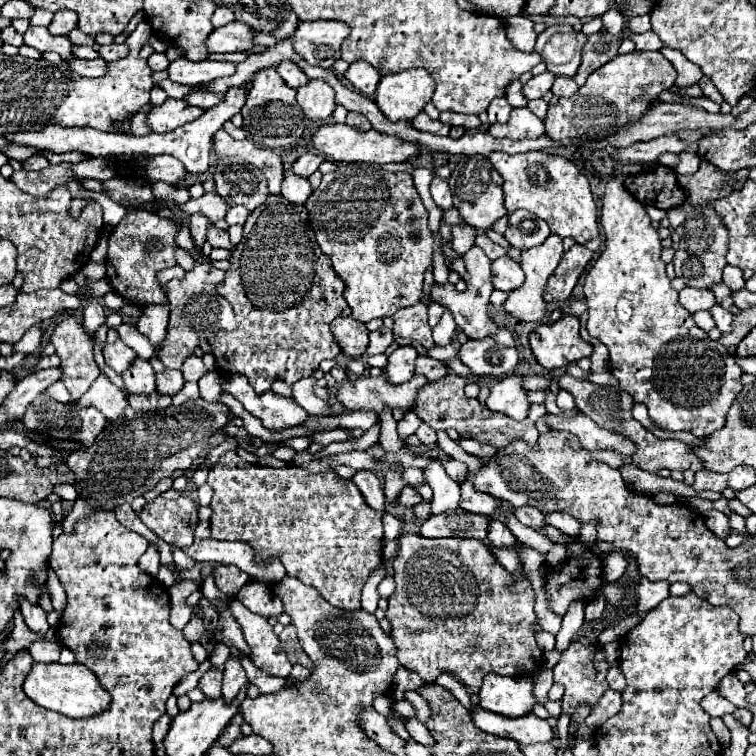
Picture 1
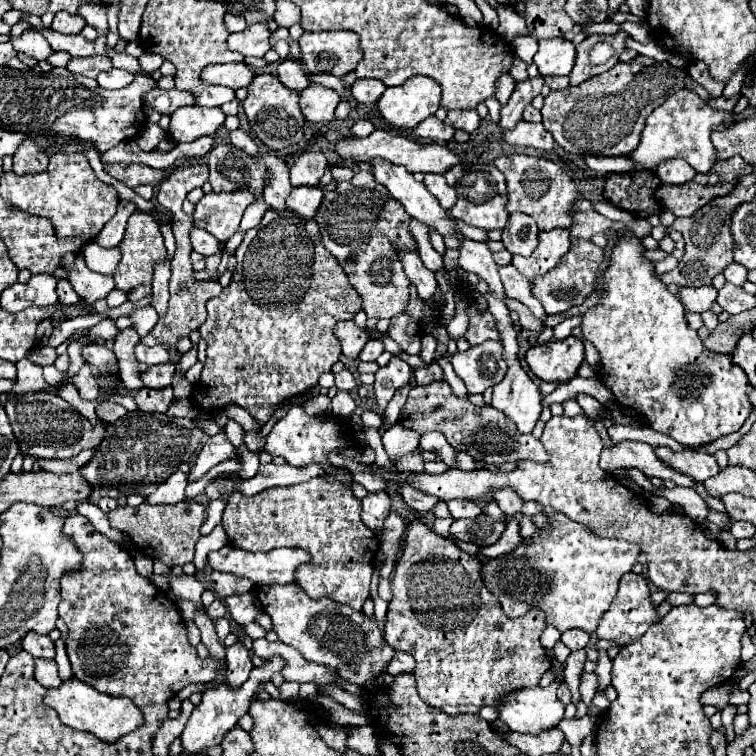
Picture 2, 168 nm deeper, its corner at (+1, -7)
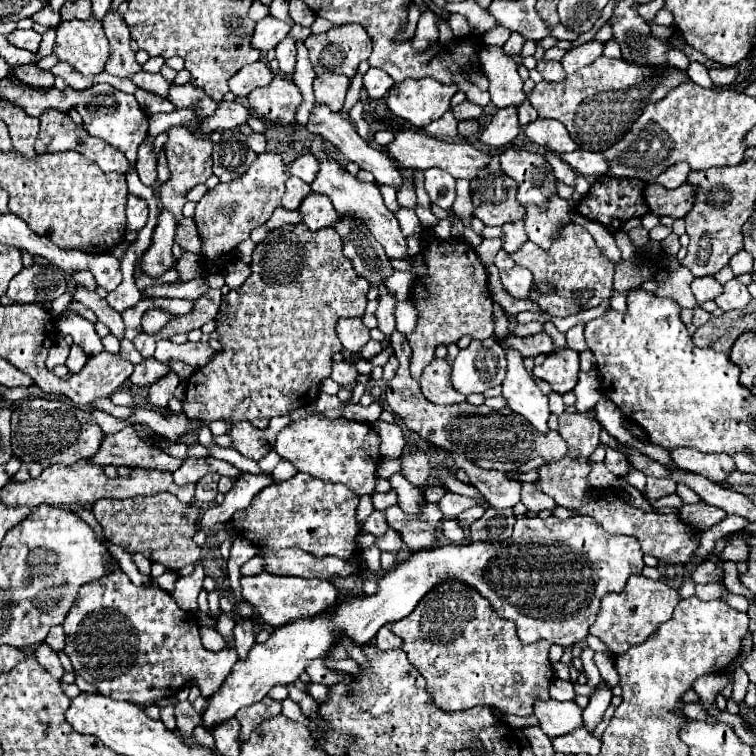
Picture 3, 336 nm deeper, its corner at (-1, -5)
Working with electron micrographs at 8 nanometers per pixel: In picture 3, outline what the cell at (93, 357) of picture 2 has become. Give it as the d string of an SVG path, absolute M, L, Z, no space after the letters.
M70 314L68 318L60 318L56 320L56 328L62 336L72 336L74 344L78 344L88 356L96 356L100 352L104 352L102 340L94 330L94 324L80 318L78 314Z

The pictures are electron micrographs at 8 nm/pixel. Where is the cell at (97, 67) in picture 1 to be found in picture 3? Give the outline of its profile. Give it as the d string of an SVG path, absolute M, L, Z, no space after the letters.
M144 70L136 72L130 80L132 80L136 86L140 86L140 88L144 88L144 90L150 90L150 92L154 92L154 94L158 94L158 96L164 96L164 98L166 98L168 88L170 88L170 84L172 84L172 82L168 82L160 72L158 72L158 74L150 74L150 72L144 72Z

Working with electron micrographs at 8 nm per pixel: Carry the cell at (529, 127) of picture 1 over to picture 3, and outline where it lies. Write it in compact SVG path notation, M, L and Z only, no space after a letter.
M538 118L538 120L530 122L524 128L524 134L532 142L536 142L536 144L552 150L552 152L558 152L558 154L574 152L578 148L574 144L574 140L570 138L568 130L558 120L542 120L542 118Z

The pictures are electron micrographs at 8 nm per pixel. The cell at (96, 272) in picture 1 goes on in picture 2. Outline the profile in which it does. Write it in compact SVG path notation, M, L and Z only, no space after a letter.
M88 242L82 248L82 254L86 258L86 266L94 272L100 272L100 274L112 274L120 262L118 248L102 248L96 242Z

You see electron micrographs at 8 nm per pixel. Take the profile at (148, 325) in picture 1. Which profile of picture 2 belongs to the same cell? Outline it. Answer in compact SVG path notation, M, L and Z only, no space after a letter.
M170 260L156 264L154 280L152 280L152 306L160 316L164 316L168 308L168 282L170 282Z

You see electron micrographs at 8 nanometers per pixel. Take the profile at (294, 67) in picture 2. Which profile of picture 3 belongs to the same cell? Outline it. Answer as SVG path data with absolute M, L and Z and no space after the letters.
M284 38L278 46L276 46L276 60L280 62L280 72L286 76L294 74L294 66L296 66L296 44L292 38Z

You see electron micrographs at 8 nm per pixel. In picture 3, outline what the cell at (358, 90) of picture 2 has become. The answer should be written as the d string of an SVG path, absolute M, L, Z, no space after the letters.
M370 68L364 74L364 88L366 88L366 92L368 92L370 98L382 98L382 96L386 96L386 92L392 86L394 86L394 80L384 70Z

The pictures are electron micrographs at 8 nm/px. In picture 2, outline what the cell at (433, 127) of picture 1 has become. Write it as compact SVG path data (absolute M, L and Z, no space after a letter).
M430 116L414 128L414 134L426 140L434 140L434 142L450 142L454 136L454 128L440 122L436 116Z

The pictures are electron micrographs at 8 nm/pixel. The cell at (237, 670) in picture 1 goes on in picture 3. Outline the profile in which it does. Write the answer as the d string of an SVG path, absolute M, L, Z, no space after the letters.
M240 618L234 626L234 650L242 662L246 662L250 648L254 646L254 626L252 620Z

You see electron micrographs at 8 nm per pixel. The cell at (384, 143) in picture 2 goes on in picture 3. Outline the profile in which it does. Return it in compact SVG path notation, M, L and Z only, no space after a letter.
M396 132L394 140L386 146L386 152L394 158L394 162L398 166L404 168L414 168L414 170L428 170L428 168L442 168L448 174L452 174L454 178L474 178L478 168L484 168L490 162L490 156L476 150L470 144L456 144L456 142L446 142L446 140L438 140L426 134L418 134L418 132Z

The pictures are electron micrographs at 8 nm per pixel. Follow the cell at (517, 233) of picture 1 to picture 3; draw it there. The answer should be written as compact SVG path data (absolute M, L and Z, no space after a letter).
M522 220L504 224L504 226L502 226L502 232L504 232L504 234L502 234L502 248L504 248L508 254L514 254L516 250L520 250L522 244L528 240Z

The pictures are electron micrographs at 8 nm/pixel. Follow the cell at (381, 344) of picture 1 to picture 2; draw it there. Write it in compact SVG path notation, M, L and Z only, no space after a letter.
M368 340L368 344L366 344L364 350L360 352L360 360L364 360L364 362L374 362L382 352L384 352L384 346L382 346L380 340Z

